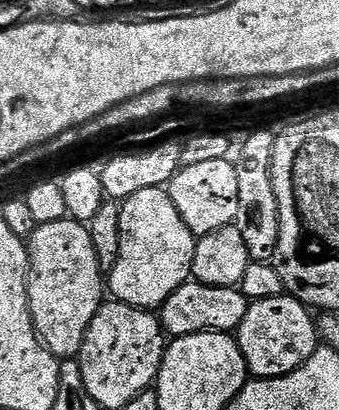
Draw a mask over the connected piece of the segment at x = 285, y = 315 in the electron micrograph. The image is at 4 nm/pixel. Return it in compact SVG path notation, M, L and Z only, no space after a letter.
M295 297L250 301L244 323L236 331L236 340L246 360L246 368L255 378L283 377L296 371L320 347L319 326L311 310Z

